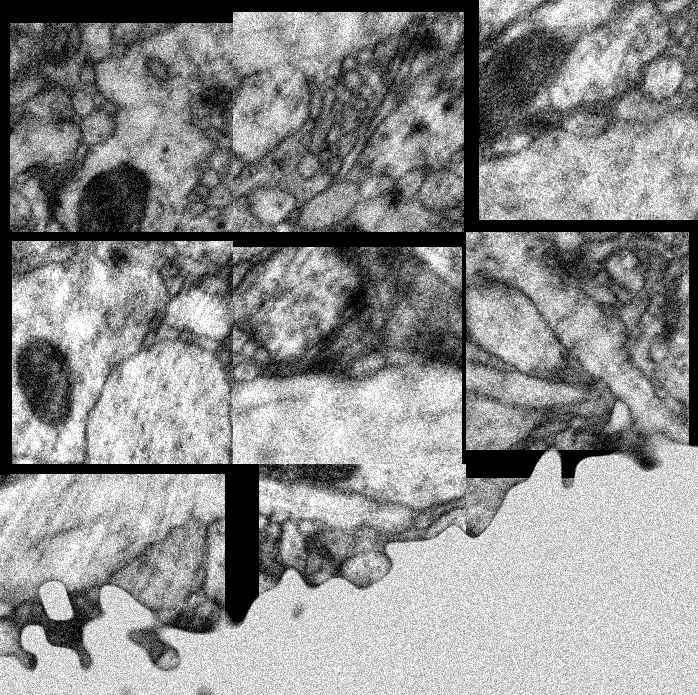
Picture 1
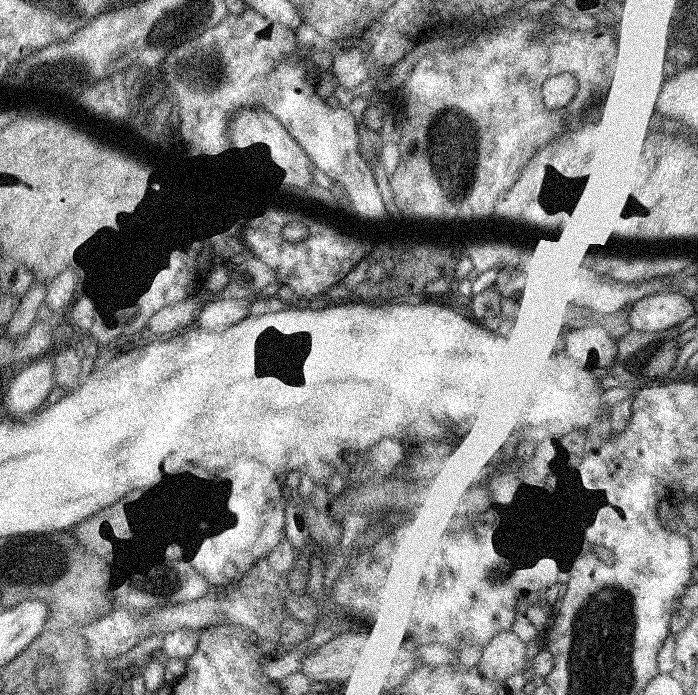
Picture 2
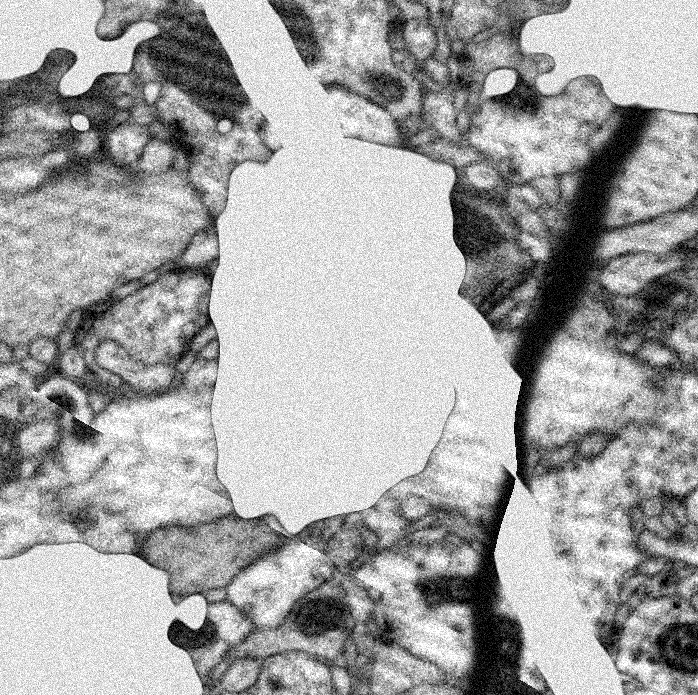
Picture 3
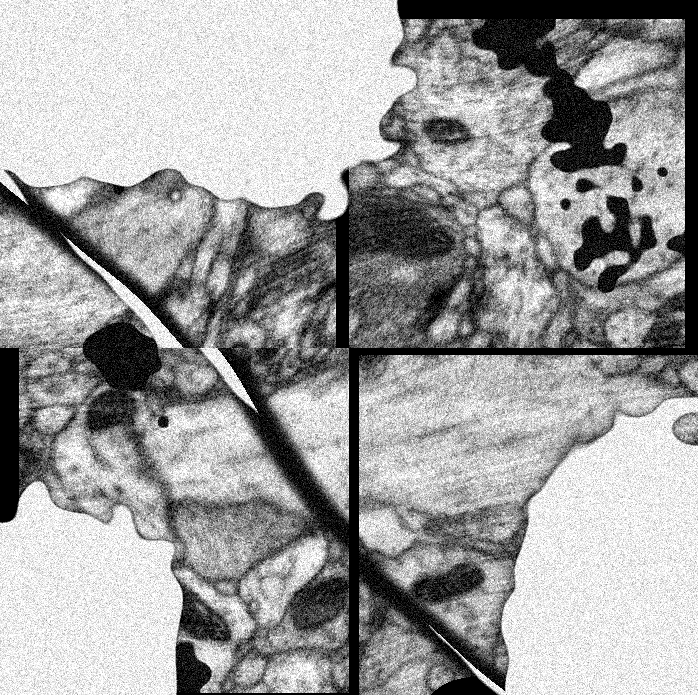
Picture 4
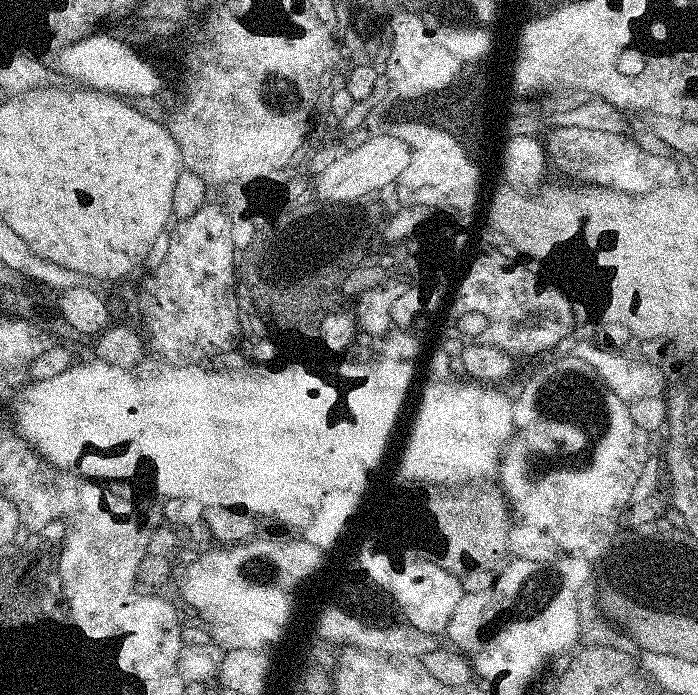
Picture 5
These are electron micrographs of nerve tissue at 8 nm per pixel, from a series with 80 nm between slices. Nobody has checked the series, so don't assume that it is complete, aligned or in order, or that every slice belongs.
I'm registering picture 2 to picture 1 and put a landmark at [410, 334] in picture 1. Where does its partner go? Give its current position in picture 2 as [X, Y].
[419, 282]

